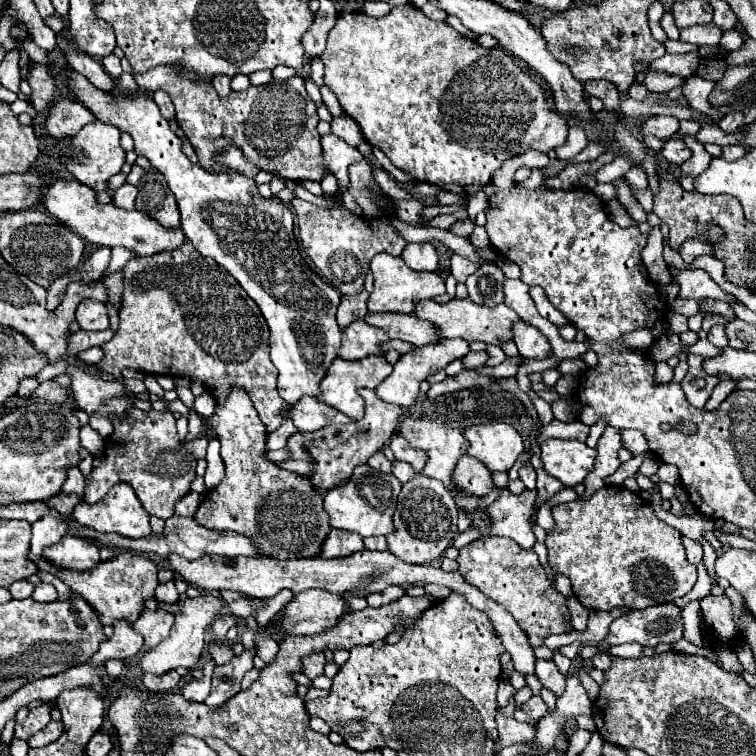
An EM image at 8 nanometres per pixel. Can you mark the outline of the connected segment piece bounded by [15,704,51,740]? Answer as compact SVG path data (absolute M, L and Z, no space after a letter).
M49 704L29 710L27 718L25 718L21 724L15 724L15 738L19 738L19 740L29 740L33 734L37 734L39 730L43 730L43 728L49 724L49 720L51 720Z

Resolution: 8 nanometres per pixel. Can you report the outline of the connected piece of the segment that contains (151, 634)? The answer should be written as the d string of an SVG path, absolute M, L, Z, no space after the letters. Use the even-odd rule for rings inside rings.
M145 610L141 612L141 618L137 618L133 628L139 634L143 634L147 648L155 648L161 640L169 636L173 622L175 622L175 616L165 610Z

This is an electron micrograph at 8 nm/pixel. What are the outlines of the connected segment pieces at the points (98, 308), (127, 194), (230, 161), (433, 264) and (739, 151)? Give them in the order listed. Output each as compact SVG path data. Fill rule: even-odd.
M85 300L77 306L77 322L83 330L107 330L109 316L107 306L97 300Z
M125 182L119 190L115 190L113 204L123 208L123 210L133 210L135 208L135 196L137 196L137 188Z
M229 146L225 152L221 152L217 156L217 162L221 162L223 166L227 166L227 168L231 168L231 170L241 174L241 158L243 158L241 150L237 146Z
M425 242L425 244L407 244L401 258L409 264L409 268L417 272L435 272L437 270L437 252L435 248Z
M729 145L722 148L722 157L727 161L737 160L743 157L746 149L741 145Z

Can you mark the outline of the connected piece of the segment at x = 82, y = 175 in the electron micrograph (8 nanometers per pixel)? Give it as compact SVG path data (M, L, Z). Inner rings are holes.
M99 120L85 124L73 138L55 142L55 154L61 162L61 166L71 172L81 184L87 184L95 192L105 192L107 190L107 180L113 174L119 174L123 164L125 164L125 150L119 146L119 136L121 132L115 126L103 124Z

